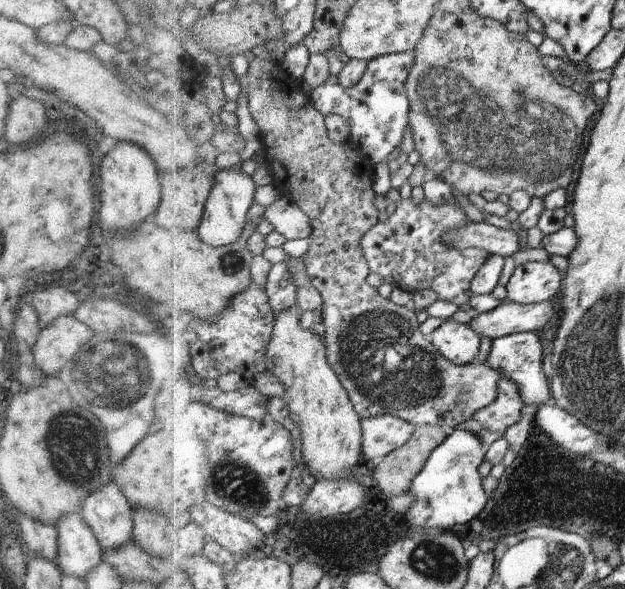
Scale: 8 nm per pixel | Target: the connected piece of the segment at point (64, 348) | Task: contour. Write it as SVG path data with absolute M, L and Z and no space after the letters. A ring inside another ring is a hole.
M73 316L56 318L50 327L42 330L37 339L32 354L37 368L46 376L60 378L62 370L78 355L81 347L84 347L96 333L85 323L79 322Z

